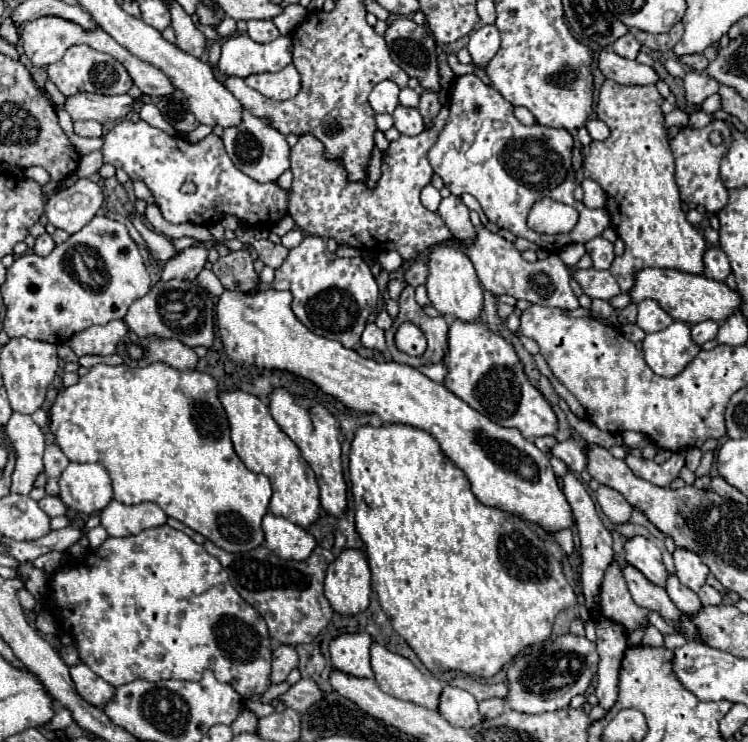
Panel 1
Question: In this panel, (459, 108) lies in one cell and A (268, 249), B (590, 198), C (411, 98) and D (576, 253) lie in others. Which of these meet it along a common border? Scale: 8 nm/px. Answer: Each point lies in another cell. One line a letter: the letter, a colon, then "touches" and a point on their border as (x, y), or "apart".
A: apart
B: touches (590, 207)
C: apart
D: touches (571, 243)

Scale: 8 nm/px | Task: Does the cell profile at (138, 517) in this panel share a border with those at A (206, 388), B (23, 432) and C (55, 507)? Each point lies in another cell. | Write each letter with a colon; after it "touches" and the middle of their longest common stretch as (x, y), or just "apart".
A: touches (142, 501)
B: apart
C: apart

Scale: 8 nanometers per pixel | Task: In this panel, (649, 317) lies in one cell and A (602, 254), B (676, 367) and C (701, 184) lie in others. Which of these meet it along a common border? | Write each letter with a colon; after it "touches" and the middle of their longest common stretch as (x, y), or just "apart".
A: apart
B: touches (661, 329)
C: apart

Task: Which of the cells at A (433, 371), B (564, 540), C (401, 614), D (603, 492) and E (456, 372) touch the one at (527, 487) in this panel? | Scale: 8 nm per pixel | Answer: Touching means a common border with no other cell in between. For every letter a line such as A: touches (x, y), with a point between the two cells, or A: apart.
A: touches (429, 377)
B: touches (559, 529)
C: touches (458, 468)
D: apart
E: touches (485, 414)

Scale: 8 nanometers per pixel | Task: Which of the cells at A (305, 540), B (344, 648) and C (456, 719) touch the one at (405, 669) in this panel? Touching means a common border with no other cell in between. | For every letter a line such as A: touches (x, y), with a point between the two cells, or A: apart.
A: apart
B: touches (369, 659)
C: touches (439, 695)

